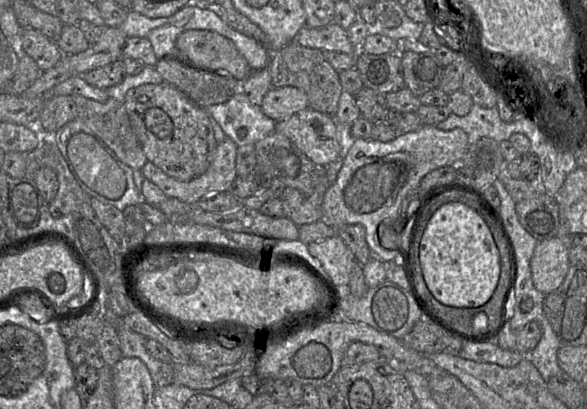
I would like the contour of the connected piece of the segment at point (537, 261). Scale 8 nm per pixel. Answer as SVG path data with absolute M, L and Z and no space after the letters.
M559 206L559 236L537 241L537 246L534 250L531 259L531 274L534 287L544 295L556 290L563 282L570 262L568 259L569 250L571 246L571 236L560 223L560 206Z

